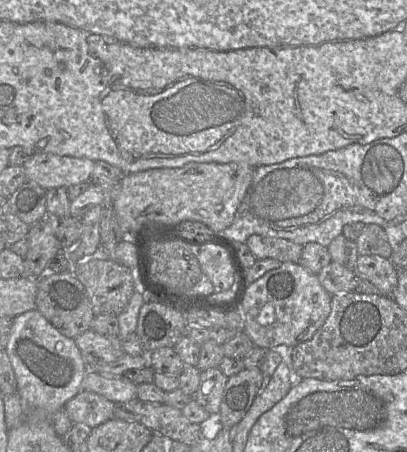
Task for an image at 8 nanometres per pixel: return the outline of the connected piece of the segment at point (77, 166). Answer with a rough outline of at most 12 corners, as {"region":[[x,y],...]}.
{"region":[[34,154],[21,166],[49,190],[90,181],[89,158]]}

